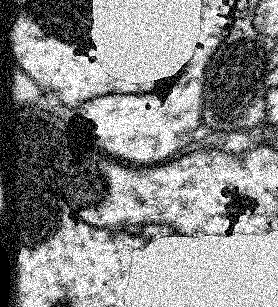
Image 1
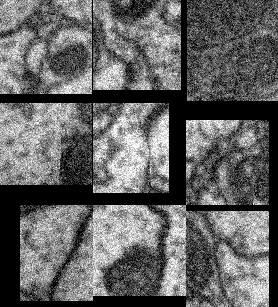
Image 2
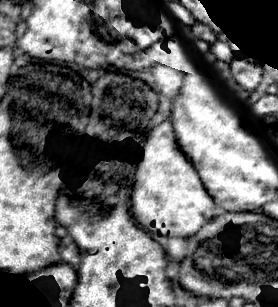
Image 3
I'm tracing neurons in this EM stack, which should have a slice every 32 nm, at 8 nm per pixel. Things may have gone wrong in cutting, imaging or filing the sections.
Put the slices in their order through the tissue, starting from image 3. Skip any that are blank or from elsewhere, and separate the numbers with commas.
3, 2, 1

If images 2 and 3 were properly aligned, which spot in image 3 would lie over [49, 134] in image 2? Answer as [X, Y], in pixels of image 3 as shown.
[4, 193]

